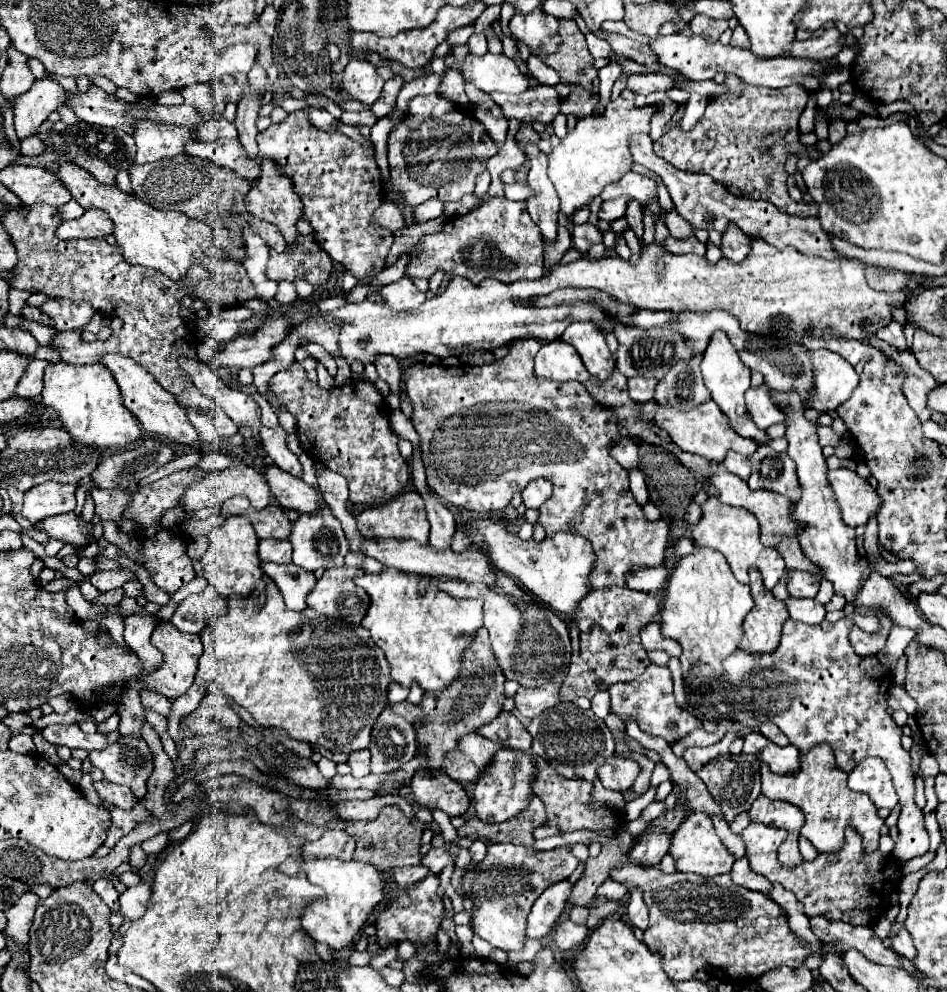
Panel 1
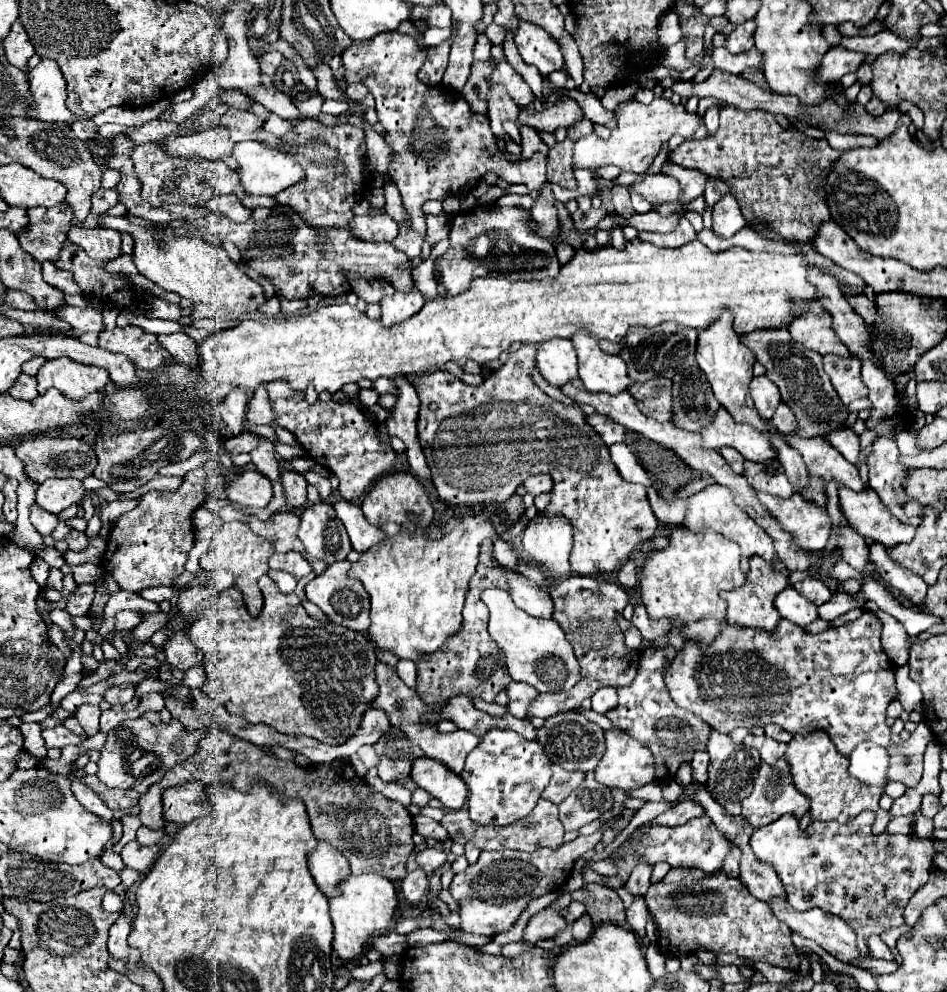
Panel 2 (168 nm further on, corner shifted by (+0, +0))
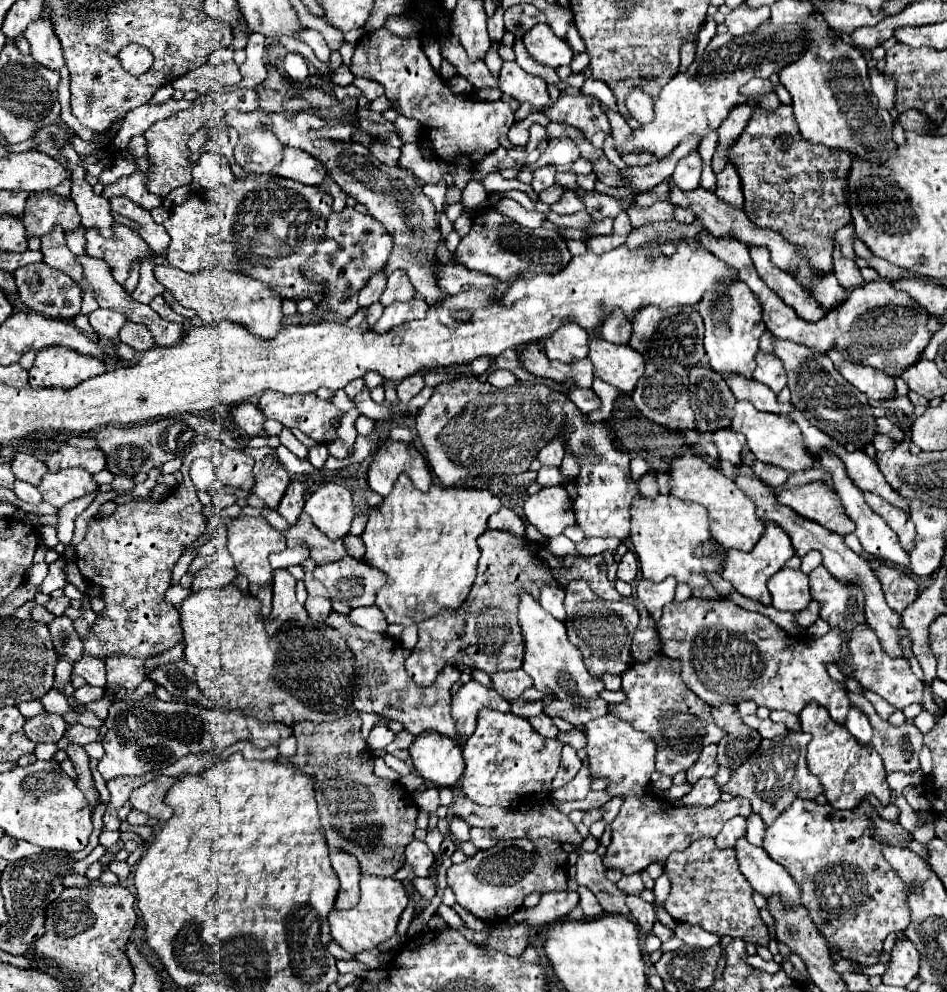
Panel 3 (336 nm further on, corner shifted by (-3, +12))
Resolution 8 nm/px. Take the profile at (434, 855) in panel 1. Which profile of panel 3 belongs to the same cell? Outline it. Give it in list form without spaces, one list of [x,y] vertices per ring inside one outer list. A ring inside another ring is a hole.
[[[411,841],[405,849],[405,861],[413,865],[415,875],[427,877],[431,865],[435,863],[435,855],[429,851],[425,841]]]

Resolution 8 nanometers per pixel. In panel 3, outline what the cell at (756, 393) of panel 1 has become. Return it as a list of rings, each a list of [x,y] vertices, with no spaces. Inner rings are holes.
[[[757,353],[757,369],[753,373],[753,379],[767,385],[773,393],[779,393],[787,385],[787,375],[783,369],[781,359],[777,359],[773,353]]]

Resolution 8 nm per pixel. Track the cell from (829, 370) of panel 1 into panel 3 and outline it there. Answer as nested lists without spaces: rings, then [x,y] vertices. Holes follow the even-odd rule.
[[[831,349],[827,355],[835,363],[837,371],[853,387],[857,387],[861,393],[865,393],[869,399],[889,399],[889,397],[893,397],[893,391],[895,391],[893,377],[889,377],[883,371],[877,371],[873,367],[849,363],[847,359],[843,359],[843,355],[837,349]]]

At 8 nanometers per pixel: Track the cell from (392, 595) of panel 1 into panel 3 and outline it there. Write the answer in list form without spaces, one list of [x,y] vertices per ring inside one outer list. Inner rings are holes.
[[[405,475],[397,479],[391,495],[383,499],[383,505],[377,509],[369,509],[369,521],[361,535],[365,543],[365,563],[377,567],[387,577],[385,585],[377,591],[377,607],[385,613],[389,625],[395,623],[401,627],[409,627],[431,619],[443,609],[461,607],[475,581],[475,569],[479,561],[477,537],[485,533],[487,519],[499,509],[499,499],[489,491],[431,485],[429,491],[421,493]]]

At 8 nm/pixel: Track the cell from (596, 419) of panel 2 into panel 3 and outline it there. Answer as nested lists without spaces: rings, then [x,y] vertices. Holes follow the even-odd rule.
[[[575,387],[575,389],[569,389],[567,395],[583,413],[591,413],[591,411],[597,411],[601,407],[601,401],[593,393],[593,389],[577,389]]]

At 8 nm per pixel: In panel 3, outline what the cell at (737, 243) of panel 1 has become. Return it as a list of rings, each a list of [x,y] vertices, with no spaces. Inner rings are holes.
[[[729,163],[725,169],[717,175],[717,189],[715,195],[723,199],[725,203],[743,209],[743,191],[741,191],[741,179],[737,177],[735,167]]]

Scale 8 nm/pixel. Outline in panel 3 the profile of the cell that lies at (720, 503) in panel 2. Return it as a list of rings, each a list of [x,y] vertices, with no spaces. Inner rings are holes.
[[[687,451],[681,457],[675,457],[669,473],[673,475],[671,493],[675,497],[683,501],[695,501],[709,511],[711,535],[717,539],[717,543],[721,543],[727,549],[739,549],[739,551],[751,551],[755,547],[755,543],[765,531],[765,521],[757,519],[755,503],[735,485],[733,479],[725,477],[719,469],[711,467],[691,451]]]

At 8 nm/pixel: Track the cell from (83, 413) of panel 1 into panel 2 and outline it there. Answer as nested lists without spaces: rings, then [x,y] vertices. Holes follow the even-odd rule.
[[[68,357],[46,361],[36,373],[38,391],[46,393],[50,387],[58,389],[68,399],[82,399],[88,393],[104,391],[110,377],[106,369],[82,365]]]

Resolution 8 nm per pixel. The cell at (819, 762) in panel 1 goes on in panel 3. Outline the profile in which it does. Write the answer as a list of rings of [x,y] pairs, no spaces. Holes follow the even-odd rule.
[[[809,703],[799,713],[799,719],[801,731],[813,735],[807,745],[807,767],[815,777],[819,777],[823,795],[833,809],[855,809],[867,795],[875,795],[885,807],[891,803],[891,789],[885,781],[883,759],[877,755],[875,749],[865,749],[857,741],[853,741],[847,727],[835,723],[829,717],[827,709],[819,703]]]

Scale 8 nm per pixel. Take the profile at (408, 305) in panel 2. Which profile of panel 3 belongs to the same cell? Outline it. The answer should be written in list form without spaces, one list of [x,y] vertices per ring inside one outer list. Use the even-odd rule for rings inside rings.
[[[415,295],[409,301],[391,303],[389,307],[385,307],[381,319],[373,325],[373,331],[381,333],[381,331],[389,331],[389,329],[393,329],[393,327],[397,327],[401,323],[423,319],[425,313],[427,313],[427,309],[429,309],[429,305],[421,299],[421,295]]]

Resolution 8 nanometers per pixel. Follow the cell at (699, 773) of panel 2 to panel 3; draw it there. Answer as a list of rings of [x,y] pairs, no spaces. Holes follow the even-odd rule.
[[[707,745],[697,763],[687,771],[687,783],[697,783],[701,777],[713,777],[717,773],[717,763],[715,763],[715,755],[717,755],[717,747],[715,745]]]

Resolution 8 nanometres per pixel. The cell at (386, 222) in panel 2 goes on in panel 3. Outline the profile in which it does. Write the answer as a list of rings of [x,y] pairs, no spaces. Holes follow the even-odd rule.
[[[345,207],[341,213],[331,213],[327,219],[325,237],[317,247],[317,253],[305,263],[303,273],[323,281],[329,301],[321,301],[319,309],[335,311],[339,317],[351,317],[359,309],[357,291],[375,275],[389,259],[393,247],[391,233],[371,215],[359,213],[353,207]]]

